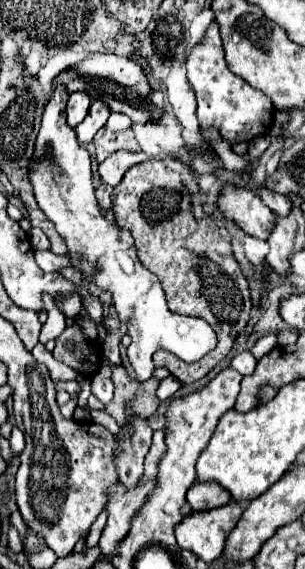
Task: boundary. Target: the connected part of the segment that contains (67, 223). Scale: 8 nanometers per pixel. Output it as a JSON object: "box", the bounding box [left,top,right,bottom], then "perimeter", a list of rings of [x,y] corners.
{"box":[28,89,216,381],"perimeter":[[[64,89],[52,93],[28,165],[28,179],[40,209],[54,223],[60,237],[64,237],[72,267],[84,277],[90,277],[98,289],[112,293],[118,319],[128,327],[128,335],[132,337],[132,343],[128,345],[128,361],[136,373],[136,381],[152,377],[152,355],[158,349],[170,351],[186,363],[202,359],[216,347],[214,329],[202,319],[178,315],[166,307],[160,279],[140,263],[130,231],[118,227],[102,213],[92,185],[90,155],[76,141],[74,129],[64,121],[66,101],[68,93],[64,93]]]}

